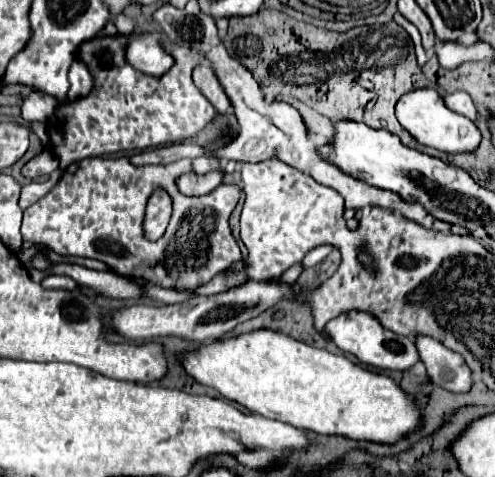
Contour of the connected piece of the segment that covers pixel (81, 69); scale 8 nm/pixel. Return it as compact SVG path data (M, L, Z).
M75 58L68 71L68 80L70 82L69 93L67 97L71 101L81 99L83 95L87 95L93 89L93 79L86 65Z

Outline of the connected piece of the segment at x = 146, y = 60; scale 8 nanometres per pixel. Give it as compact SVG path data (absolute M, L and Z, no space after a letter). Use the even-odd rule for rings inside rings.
M151 31L145 37L133 37L127 45L127 61L141 73L163 75L173 67L173 57L161 45L161 33Z

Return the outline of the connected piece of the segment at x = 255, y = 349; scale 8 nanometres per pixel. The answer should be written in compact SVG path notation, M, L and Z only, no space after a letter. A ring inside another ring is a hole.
M255 329L237 337L217 339L213 343L203 343L195 351L181 353L177 359L187 375L191 375L201 385L217 389L225 399L237 401L249 411L289 423L297 429L311 429L323 435L345 435L351 439L367 439L377 443L395 443L419 427L419 411L391 377L367 371L345 357L311 347L281 331Z

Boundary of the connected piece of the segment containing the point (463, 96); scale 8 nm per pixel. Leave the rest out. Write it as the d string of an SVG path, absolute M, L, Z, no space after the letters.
M457 91L457 93L451 93L451 95L445 95L445 105L451 111L469 117L471 121L477 119L477 109L475 109L475 105L473 105L473 101L471 101L471 97L467 93Z

